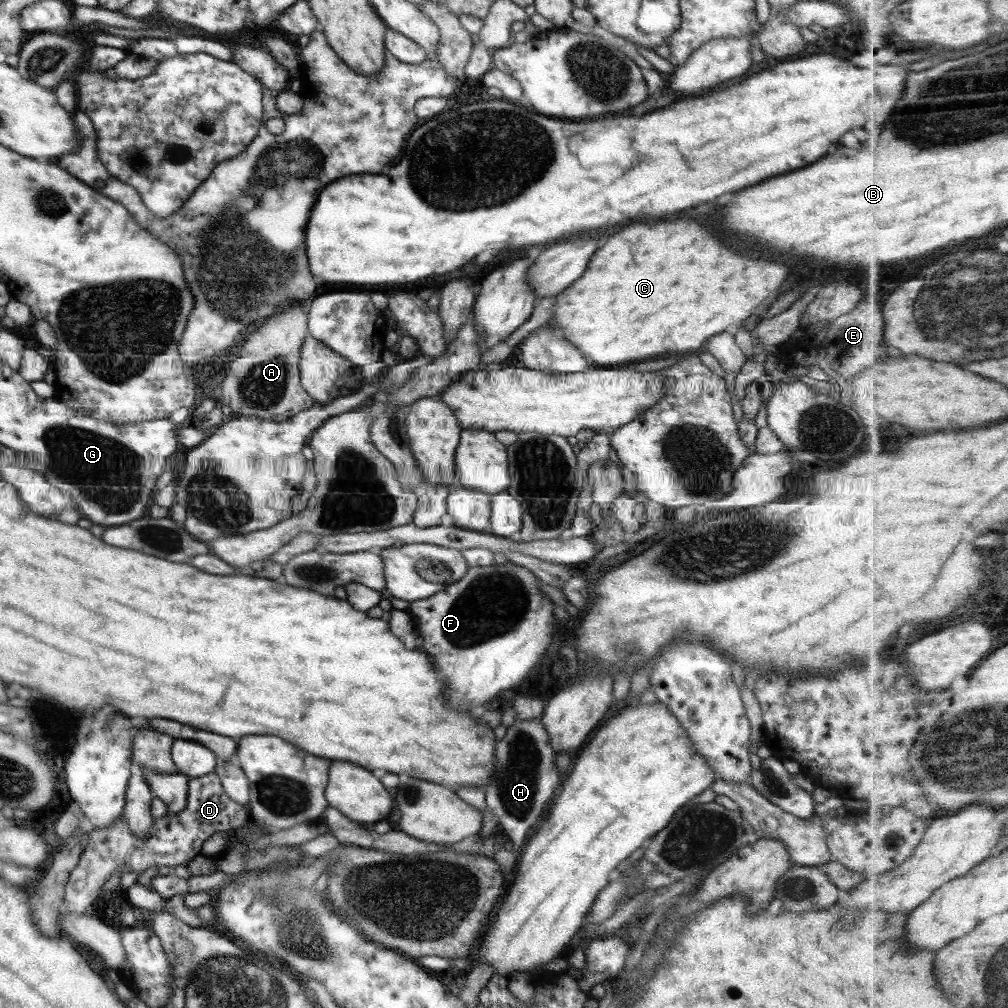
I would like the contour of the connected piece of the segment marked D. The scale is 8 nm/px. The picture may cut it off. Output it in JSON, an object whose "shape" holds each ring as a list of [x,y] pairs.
{"shape":[[[214,772],[189,779],[186,806],[176,813],[166,813],[170,824],[182,824],[184,832],[162,832],[162,822],[155,818],[148,836],[143,839],[131,833],[123,813],[109,827],[93,828],[88,832],[88,842],[81,852],[79,863],[72,869],[65,884],[62,911],[82,913],[98,898],[98,888],[104,880],[115,874],[118,868],[125,872],[143,873],[151,866],[168,866],[172,870],[179,864],[186,865],[201,852],[203,842],[216,833],[240,828],[250,819],[248,807],[232,800],[223,789],[220,777]]]}

